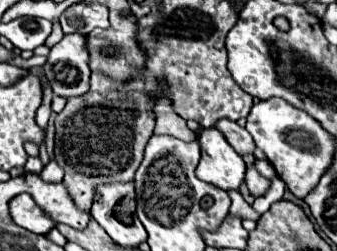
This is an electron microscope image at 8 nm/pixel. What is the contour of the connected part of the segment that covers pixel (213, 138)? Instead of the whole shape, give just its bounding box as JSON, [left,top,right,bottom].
[197,129,245,191]

